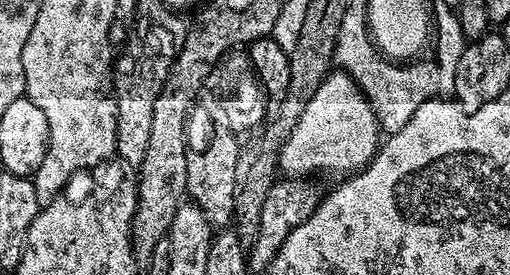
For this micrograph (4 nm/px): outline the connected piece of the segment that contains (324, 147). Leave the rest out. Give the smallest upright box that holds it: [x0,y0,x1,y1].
[278,70,382,178]

